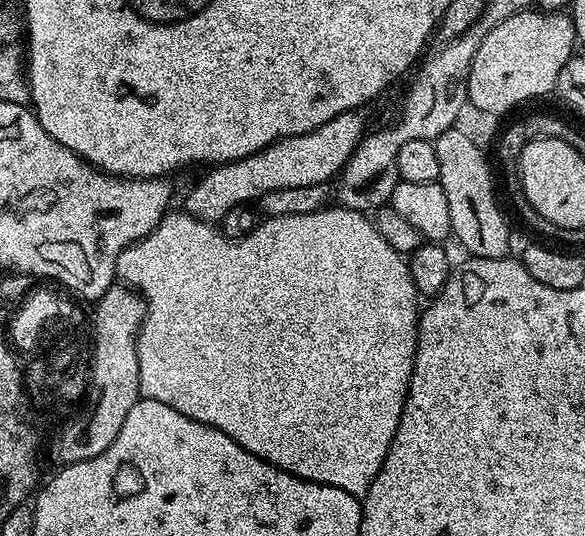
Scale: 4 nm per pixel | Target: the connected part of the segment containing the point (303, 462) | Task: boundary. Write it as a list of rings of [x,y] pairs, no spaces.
[[[338,205],[297,217],[264,218],[253,233],[240,239],[225,237],[218,226],[195,219],[186,210],[175,210],[168,210],[153,233],[126,247],[115,262],[116,276],[126,286],[138,291],[147,303],[147,315],[137,341],[140,396],[161,401],[161,405],[169,405],[169,409],[177,409],[177,413],[185,413],[185,417],[225,433],[225,437],[237,441],[241,449],[299,479],[333,485],[333,489],[345,489],[345,493],[356,497],[366,495],[397,433],[413,377],[421,296],[413,285],[408,260],[398,255],[393,245],[381,237],[374,222],[364,212],[348,211]]]

